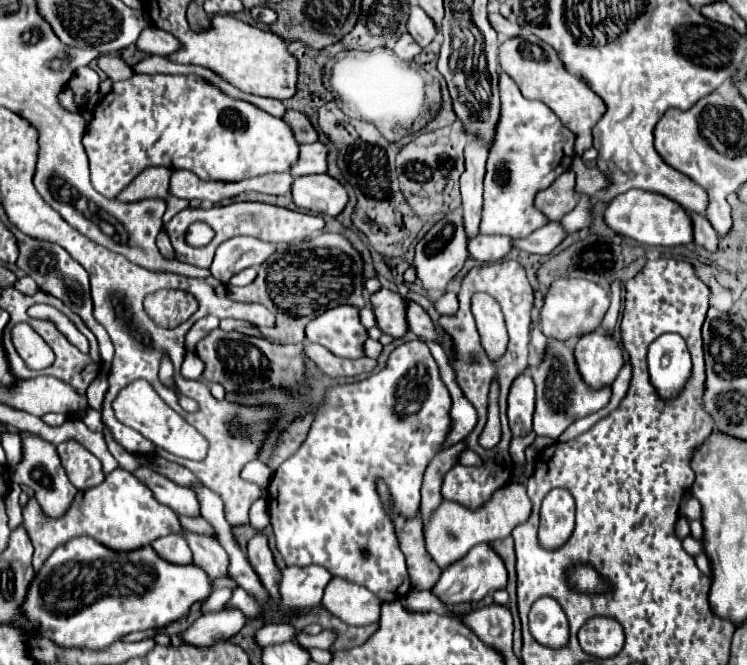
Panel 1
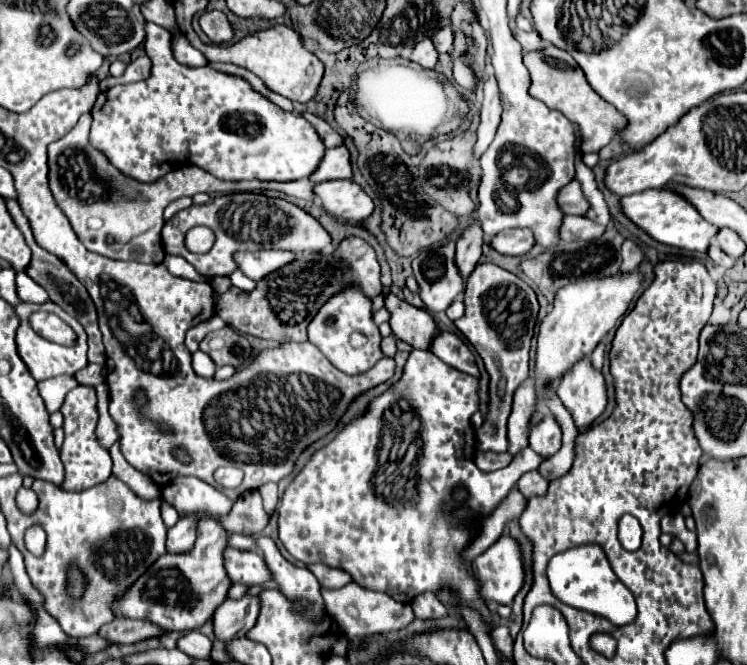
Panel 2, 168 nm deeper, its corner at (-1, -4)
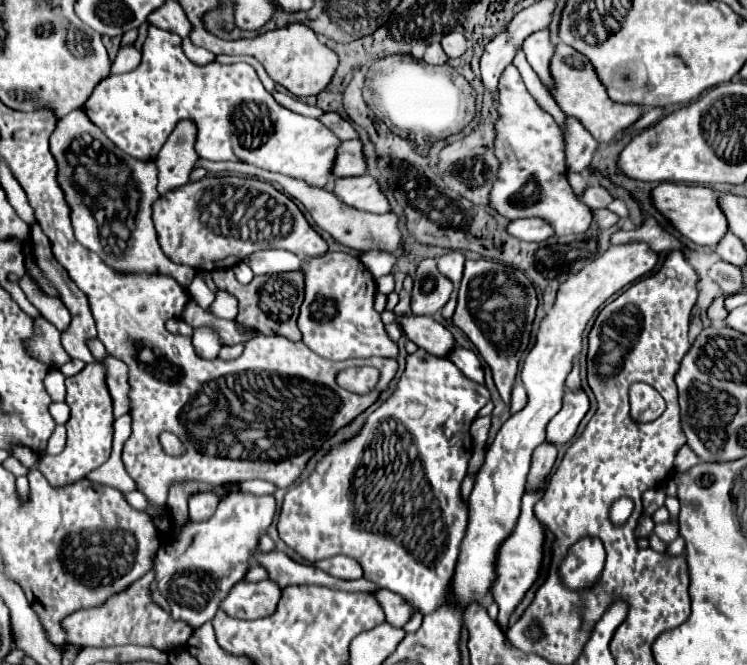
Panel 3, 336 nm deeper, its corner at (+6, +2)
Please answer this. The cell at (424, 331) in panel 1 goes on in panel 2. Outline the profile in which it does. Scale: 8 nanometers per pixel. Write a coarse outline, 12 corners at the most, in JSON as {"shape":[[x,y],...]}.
{"shape":[[440,331],[430,351],[478,377],[474,355],[456,335]]}

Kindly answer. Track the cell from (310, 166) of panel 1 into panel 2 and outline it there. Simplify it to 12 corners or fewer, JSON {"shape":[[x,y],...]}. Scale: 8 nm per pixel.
{"shape":[[344,145],[326,149],[310,175],[312,183],[350,179],[350,153]]}

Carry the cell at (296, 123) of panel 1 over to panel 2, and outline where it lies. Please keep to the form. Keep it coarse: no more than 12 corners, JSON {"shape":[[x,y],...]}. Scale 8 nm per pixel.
{"shape":[[302,113],[326,147],[342,145],[342,137],[324,119]]}

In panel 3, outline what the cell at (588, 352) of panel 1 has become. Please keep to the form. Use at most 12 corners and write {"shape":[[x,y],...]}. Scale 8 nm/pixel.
{"shape":[[567,391],[547,425],[547,443],[569,443],[589,409],[583,391]]}

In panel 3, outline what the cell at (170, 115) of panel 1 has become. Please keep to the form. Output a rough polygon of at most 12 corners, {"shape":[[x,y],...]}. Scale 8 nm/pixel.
{"shape":[[153,25],[83,111],[153,161],[193,119],[201,159],[327,189],[341,139],[247,63],[191,63]]}

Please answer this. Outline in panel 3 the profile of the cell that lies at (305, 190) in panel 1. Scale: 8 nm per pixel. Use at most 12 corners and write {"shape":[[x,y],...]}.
{"shape":[[375,177],[337,179],[333,193],[349,207],[389,213]]}

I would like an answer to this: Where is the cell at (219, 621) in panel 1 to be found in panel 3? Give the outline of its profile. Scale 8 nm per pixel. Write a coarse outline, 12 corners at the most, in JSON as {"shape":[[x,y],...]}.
{"shape":[[241,581],[221,609],[237,619],[275,613],[275,581]]}

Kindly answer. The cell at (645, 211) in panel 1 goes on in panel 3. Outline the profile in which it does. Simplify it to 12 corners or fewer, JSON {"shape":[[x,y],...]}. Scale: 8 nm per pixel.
{"shape":[[661,183],[653,205],[697,245],[729,231],[719,193]]}

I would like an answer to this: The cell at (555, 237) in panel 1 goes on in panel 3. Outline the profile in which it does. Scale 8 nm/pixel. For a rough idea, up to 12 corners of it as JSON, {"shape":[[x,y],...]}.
{"shape":[[597,209],[595,217],[601,229],[609,229],[619,217],[609,209]]}

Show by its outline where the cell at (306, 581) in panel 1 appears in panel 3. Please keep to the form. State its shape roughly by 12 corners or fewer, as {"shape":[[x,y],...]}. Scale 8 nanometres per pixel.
{"shape":[[345,555],[317,561],[315,567],[339,577],[361,579],[363,569]]}

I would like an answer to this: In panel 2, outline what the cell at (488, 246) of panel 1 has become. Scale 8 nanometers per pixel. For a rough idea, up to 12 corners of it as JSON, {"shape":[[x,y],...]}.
{"shape":[[508,229],[490,239],[500,255],[524,255],[534,237],[528,229]]}

